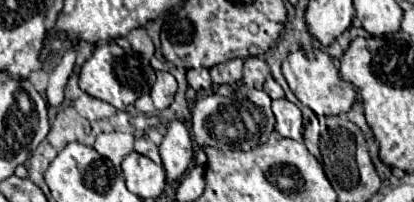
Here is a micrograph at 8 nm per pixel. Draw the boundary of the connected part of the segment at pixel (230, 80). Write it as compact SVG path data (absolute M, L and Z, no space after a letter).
M235 58L235 60L229 60L229 62L213 66L209 72L211 72L213 84L217 84L217 86L219 84L233 86L237 80L241 80L241 70L243 70L243 60Z

